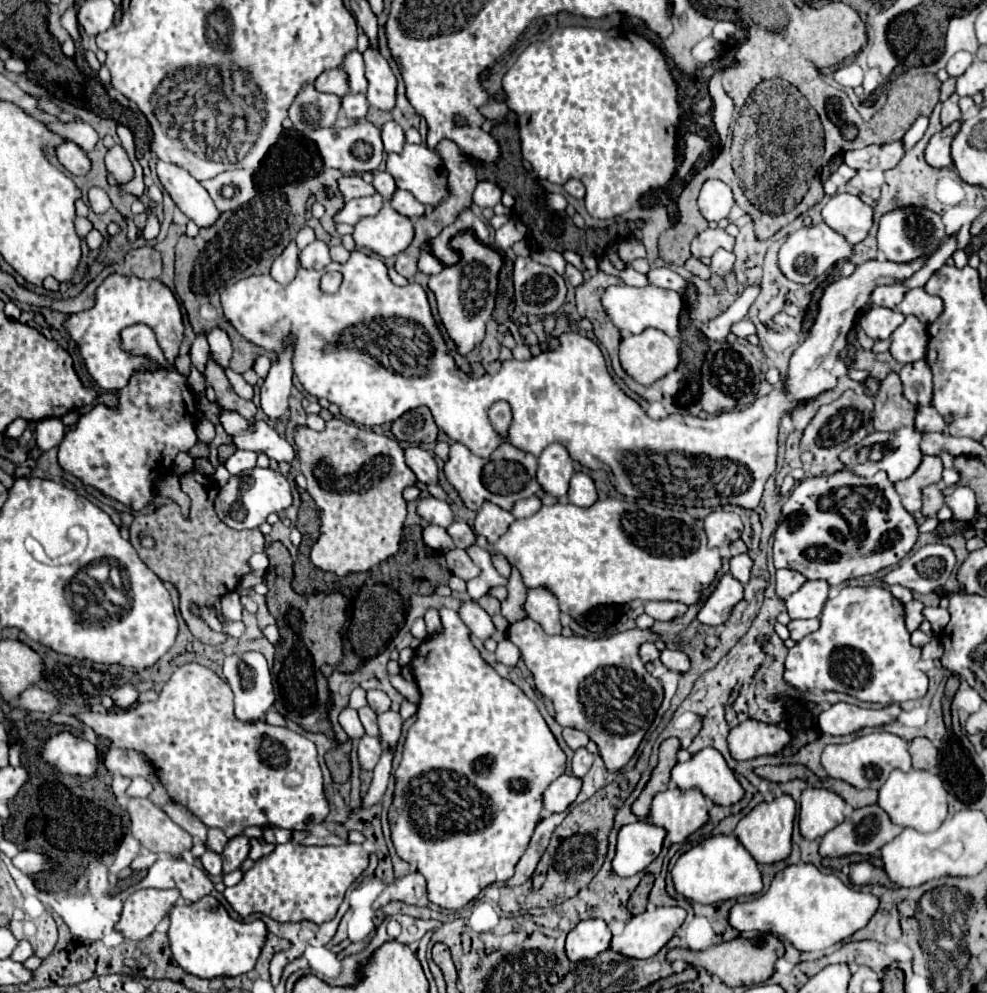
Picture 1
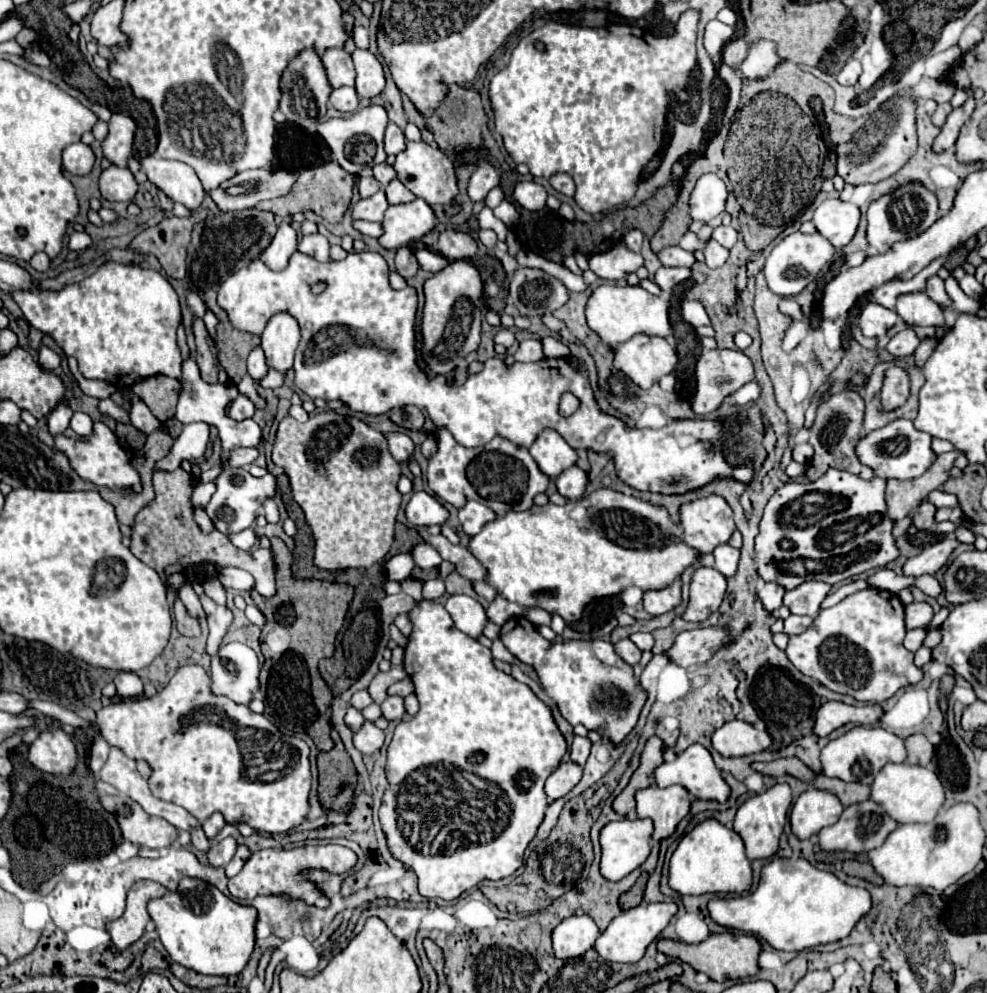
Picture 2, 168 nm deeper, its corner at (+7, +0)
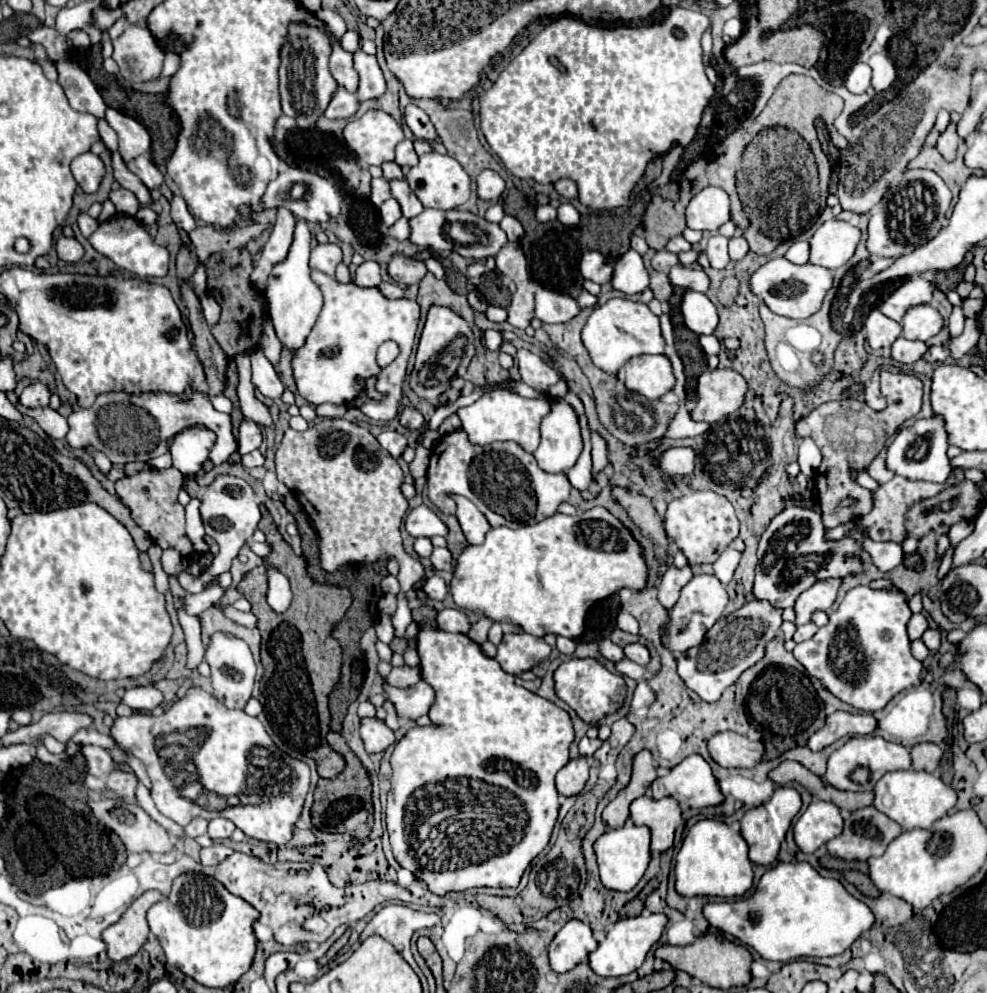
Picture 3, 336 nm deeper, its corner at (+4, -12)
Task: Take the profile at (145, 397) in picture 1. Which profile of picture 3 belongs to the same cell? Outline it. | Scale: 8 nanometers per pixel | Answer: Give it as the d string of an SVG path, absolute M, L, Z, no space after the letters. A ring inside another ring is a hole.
M20 403L16 404L16 408L24 415L30 415L32 419L38 421L38 425L44 429L44 433L56 441L64 441L69 430L67 420L54 409L50 407L38 407L38 409L30 409Z

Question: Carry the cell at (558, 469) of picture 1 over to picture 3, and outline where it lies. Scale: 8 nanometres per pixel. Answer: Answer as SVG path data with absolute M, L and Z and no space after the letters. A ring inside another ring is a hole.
M554 401L540 425L540 447L534 451L538 465L548 473L566 473L582 451L580 421L570 403Z

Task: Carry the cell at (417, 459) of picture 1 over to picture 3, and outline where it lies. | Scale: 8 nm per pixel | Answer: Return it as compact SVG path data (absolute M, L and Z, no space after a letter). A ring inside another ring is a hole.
M384 429L376 439L392 457L400 457L402 451L406 449L406 437L396 433L394 429Z

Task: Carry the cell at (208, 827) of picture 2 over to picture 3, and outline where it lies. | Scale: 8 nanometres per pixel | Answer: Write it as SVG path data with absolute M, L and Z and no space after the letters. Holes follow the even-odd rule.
M218 817L218 819L212 819L212 821L210 821L210 825L208 825L208 835L210 835L212 839L218 839L218 841L220 841L220 839L228 839L234 829L236 829L236 827L234 827L232 821Z

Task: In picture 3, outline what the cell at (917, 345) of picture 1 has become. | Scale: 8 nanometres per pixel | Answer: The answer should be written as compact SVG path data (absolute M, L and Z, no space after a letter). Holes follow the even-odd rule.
M898 337L892 345L892 359L898 363L916 363L928 351L924 341L910 341L906 337Z

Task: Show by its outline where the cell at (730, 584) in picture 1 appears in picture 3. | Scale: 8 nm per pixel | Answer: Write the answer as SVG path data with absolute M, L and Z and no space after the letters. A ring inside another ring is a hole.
M694 575L688 585L682 587L678 603L670 609L668 623L662 627L662 645L672 653L684 653L702 643L706 631L722 617L728 605L728 593L716 575Z

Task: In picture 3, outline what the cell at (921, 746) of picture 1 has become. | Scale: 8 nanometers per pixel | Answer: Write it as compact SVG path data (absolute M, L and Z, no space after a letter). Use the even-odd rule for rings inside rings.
M918 743L912 747L912 767L916 771L934 773L940 765L942 749L936 743Z

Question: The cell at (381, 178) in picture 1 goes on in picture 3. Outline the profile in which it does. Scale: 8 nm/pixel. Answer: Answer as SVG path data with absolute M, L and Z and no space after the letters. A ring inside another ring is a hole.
M394 161L384 163L384 165L382 165L382 169L384 169L384 177L386 177L388 181L390 181L390 179L404 179L402 167L400 167L398 163L394 163Z

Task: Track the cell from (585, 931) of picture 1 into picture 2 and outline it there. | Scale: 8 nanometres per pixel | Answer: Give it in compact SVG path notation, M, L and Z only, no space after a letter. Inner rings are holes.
M587 915L567 917L553 931L555 957L559 959L581 957L585 951L589 951L595 945L599 935L601 935L599 927L591 917Z

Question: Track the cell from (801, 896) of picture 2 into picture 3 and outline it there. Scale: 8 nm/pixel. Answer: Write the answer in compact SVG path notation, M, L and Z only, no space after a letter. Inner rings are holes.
M776 863L770 867L762 879L758 881L756 891L748 899L738 901L720 901L720 903L706 903L704 917L708 923L726 933L736 937L740 943L752 947L762 959L770 961L792 961L798 957L834 957L844 953L864 931L868 931L874 923L874 915L866 903L852 897L838 879L822 877L810 863Z

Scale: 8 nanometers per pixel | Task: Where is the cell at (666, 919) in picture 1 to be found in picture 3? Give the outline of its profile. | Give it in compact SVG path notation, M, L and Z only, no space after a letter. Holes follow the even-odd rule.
M642 913L638 917L624 917L616 921L612 929L606 933L606 939L598 943L598 949L588 955L588 965L600 977L620 977L636 971L644 963L644 957L652 949L652 945L658 943L666 923L668 923L666 915L652 913Z

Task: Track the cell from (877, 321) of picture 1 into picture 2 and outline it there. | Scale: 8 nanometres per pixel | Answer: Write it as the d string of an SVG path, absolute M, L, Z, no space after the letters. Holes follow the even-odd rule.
M867 303L859 315L859 327L865 337L885 335L897 321L897 313L877 303Z

